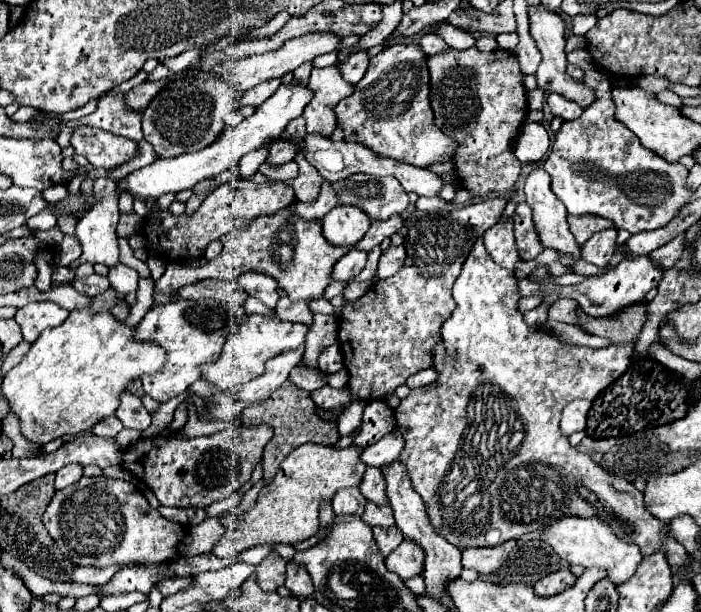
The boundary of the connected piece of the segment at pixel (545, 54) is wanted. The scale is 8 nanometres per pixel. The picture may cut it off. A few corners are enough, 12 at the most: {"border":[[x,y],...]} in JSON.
{"border":[[530,7],[530,35],[542,63],[538,87],[580,107],[594,91],[566,73],[564,21],[554,11]]}

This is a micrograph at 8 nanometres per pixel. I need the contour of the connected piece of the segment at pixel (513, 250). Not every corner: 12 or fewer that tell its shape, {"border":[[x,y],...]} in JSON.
{"border":[[502,217],[484,235],[496,265],[512,269],[520,261],[514,221]]}

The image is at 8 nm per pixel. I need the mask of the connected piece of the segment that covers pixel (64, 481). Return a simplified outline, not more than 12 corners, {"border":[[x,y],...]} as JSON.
{"border":[[66,465],[56,473],[54,489],[80,481],[82,467]]}

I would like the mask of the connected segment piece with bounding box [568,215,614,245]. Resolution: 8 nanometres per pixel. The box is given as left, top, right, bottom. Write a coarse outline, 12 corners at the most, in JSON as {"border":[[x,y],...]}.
{"border":[[568,215],[568,225],[582,245],[590,235],[614,227],[598,215]]}

